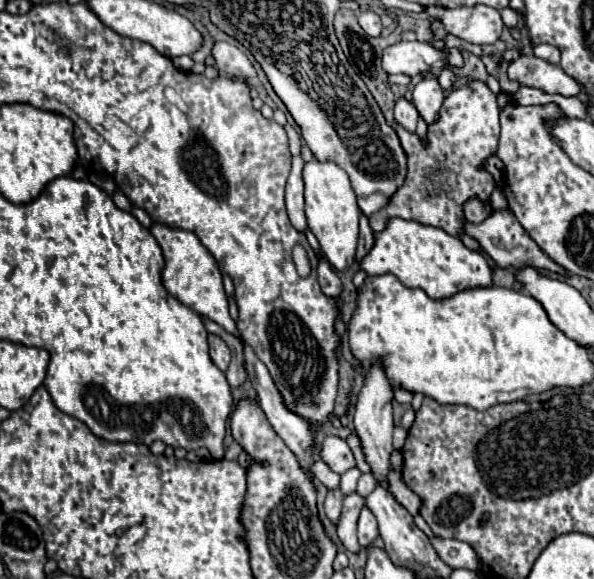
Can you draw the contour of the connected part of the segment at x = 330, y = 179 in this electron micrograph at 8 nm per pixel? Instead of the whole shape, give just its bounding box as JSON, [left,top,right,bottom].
[304,161,360,271]

